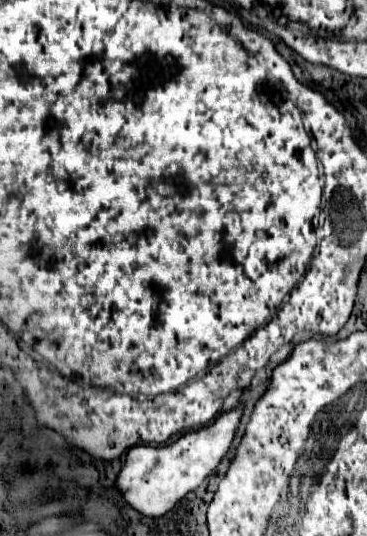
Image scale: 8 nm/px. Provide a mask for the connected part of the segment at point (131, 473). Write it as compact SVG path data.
M242 408L224 412L210 426L186 432L176 442L166 446L132 446L132 450L126 454L124 470L120 470L116 476L116 488L124 500L140 514L150 518L164 516L190 490L196 490L204 478L220 464L230 448L234 432L240 424L240 416Z

